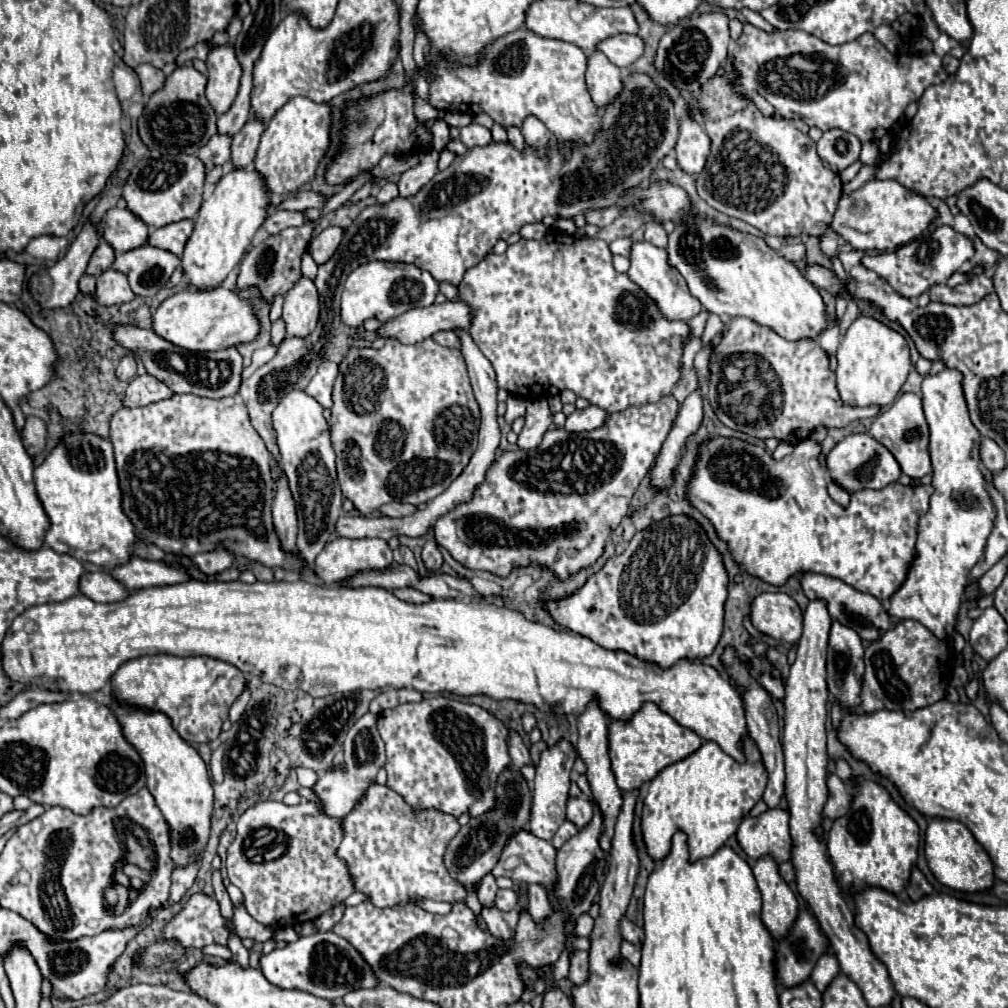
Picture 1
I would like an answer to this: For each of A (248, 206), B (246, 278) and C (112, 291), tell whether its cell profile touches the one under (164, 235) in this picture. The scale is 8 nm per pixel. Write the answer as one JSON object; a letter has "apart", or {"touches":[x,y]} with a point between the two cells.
{"A":{"touches":[186,238]},"B":"apart","C":"apart"}

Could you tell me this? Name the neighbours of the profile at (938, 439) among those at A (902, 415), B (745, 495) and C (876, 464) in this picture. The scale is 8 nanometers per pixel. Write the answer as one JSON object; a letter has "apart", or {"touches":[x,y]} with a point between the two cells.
{"A":{"touches":[928,432]},"B":{"touches":[913,547]},"C":"apart"}

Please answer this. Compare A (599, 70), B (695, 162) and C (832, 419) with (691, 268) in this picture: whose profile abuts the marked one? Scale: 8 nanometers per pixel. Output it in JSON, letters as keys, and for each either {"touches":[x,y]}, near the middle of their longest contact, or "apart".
{"A":"apart","B":"apart","C":{"touches":[771,328]}}

